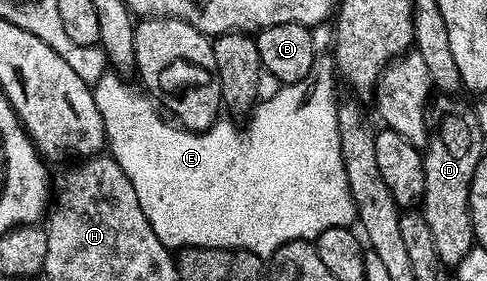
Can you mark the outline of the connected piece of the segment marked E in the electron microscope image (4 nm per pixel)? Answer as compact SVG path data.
M107 70L102 78L92 85L96 106L100 110L100 118L104 118L109 155L113 156L114 161L120 166L120 170L124 170L124 174L128 174L128 182L132 182L132 190L136 190L136 198L140 198L140 210L144 210L144 218L148 218L156 238L160 238L160 242L165 248L171 250L183 248L249 248L262 254L273 254L277 248L293 240L314 242L317 241L319 234L324 230L350 228L355 223L354 199L348 190L348 178L344 174L344 162L340 154L340 134L336 122L338 106L335 97L325 96L324 93L318 92L321 90L322 84L314 79L313 75L305 76L300 82L279 87L277 89L279 92L272 93L267 100L265 97L249 113L248 119L250 121L247 122L246 128L238 129L232 121L219 118L212 127L203 132L188 132L185 128L175 126L173 123L170 123L171 125L165 124L154 113L155 105L137 87L135 87L136 89L126 88L125 82L122 81L125 79L120 78L119 73L113 70Z

